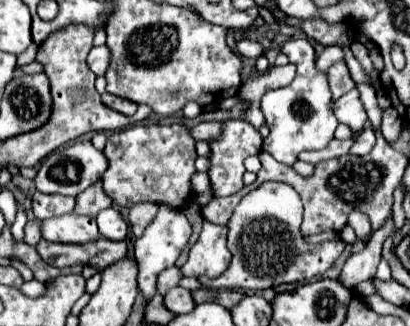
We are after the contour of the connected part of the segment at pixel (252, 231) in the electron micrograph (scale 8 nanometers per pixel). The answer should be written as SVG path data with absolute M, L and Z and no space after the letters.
M261 183L249 195L241 199L231 221L227 247L233 253L229 269L215 277L199 277L207 289L241 289L259 291L281 283L305 283L321 277L335 259L343 253L345 243L341 239L311 245L303 239L299 225L303 219L303 203L297 191L285 183Z

